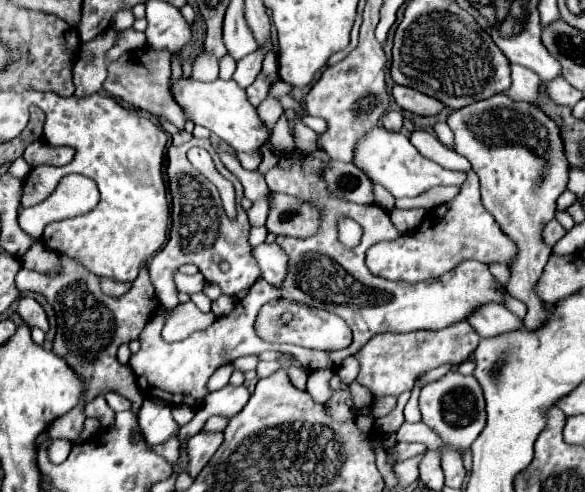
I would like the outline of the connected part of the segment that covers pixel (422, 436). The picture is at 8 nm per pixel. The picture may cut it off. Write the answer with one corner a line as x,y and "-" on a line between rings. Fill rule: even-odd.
404,422
400,426
400,430
396,432
396,438
398,438
398,442
422,442
430,448
436,448
440,444
438,436
424,422
416,422
416,424

